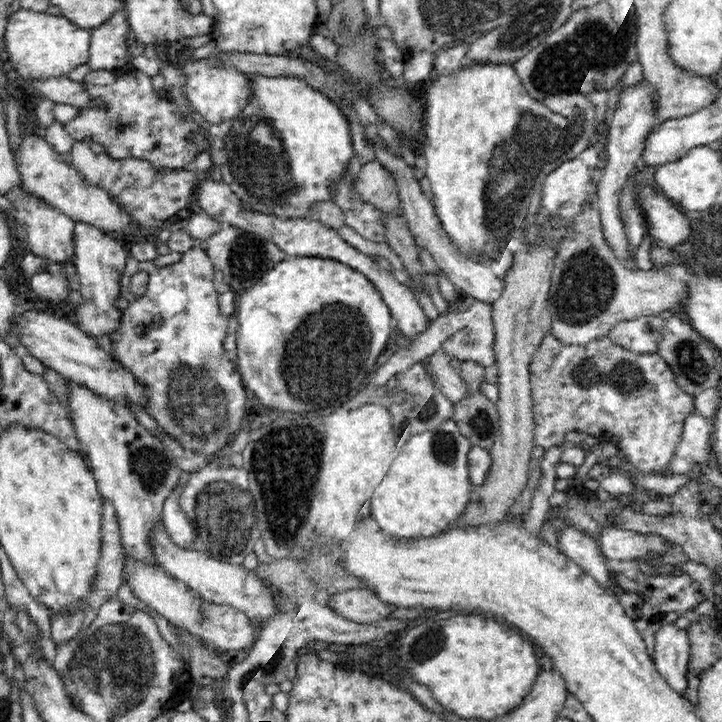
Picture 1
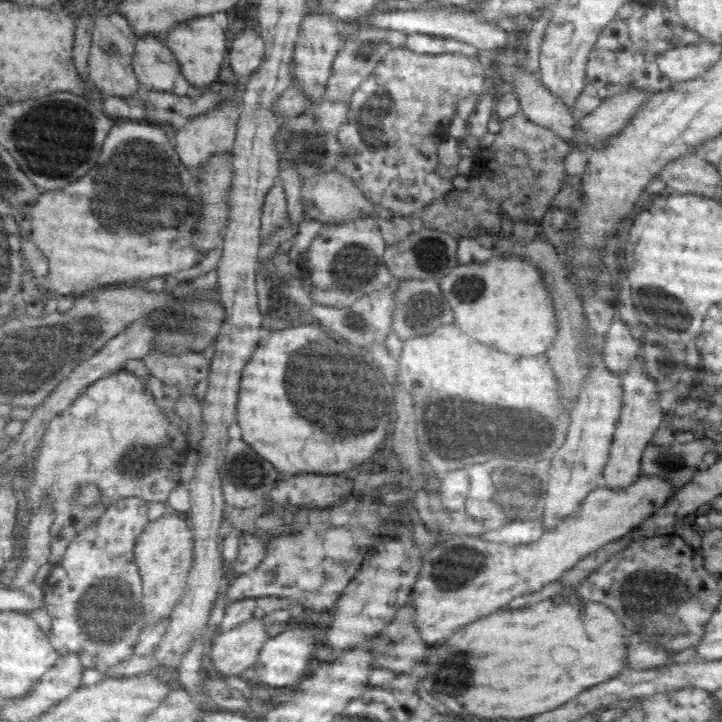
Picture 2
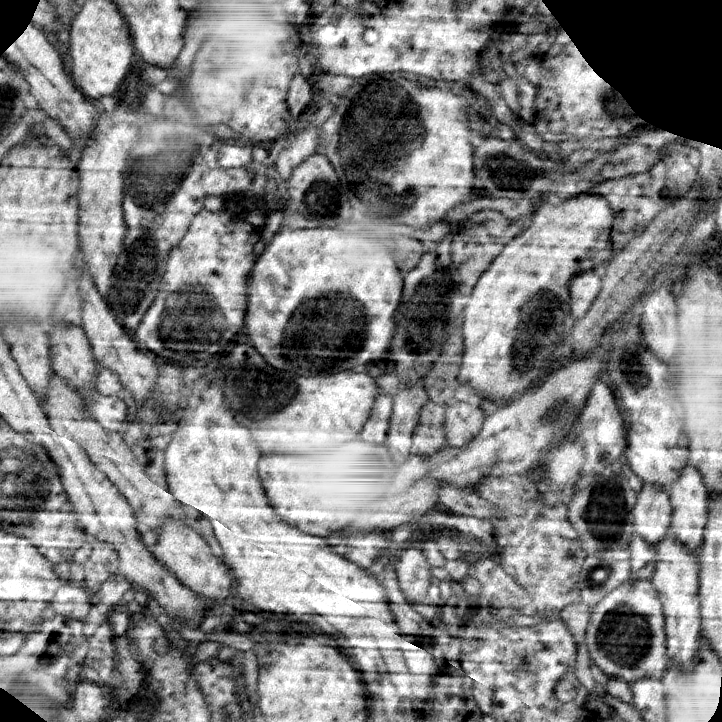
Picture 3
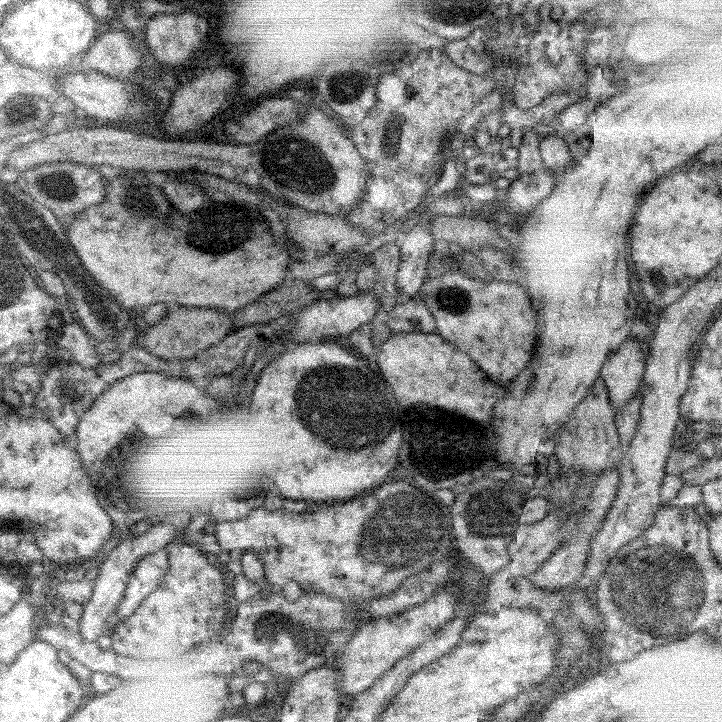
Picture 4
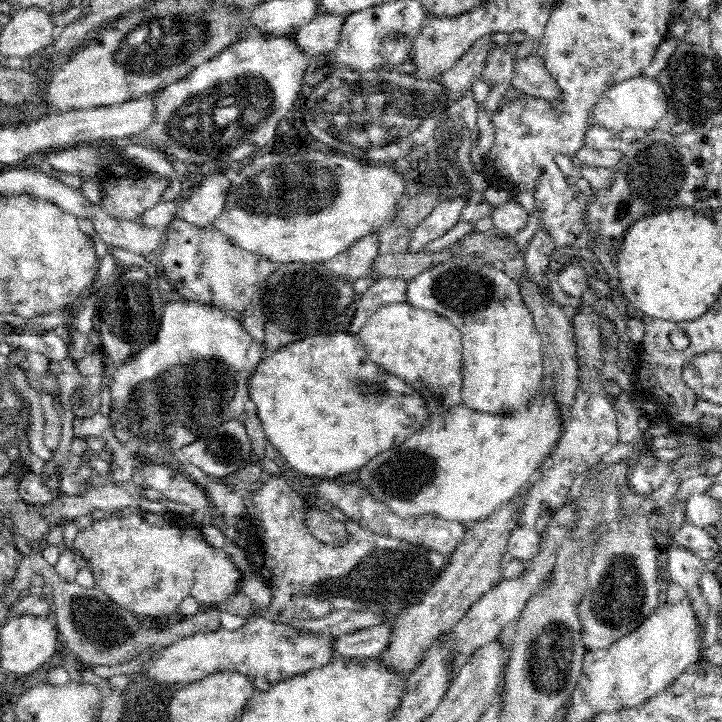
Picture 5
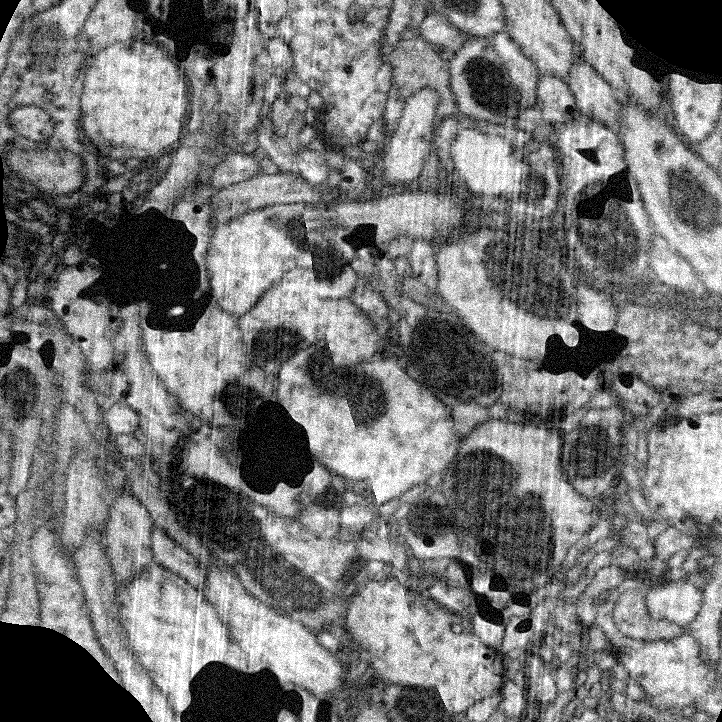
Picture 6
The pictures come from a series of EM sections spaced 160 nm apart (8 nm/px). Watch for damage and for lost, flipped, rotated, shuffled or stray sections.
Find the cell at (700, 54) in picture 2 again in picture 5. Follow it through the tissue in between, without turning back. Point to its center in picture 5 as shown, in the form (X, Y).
(638, 104)

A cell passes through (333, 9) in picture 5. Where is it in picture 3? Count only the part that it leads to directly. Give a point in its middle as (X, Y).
(674, 577)

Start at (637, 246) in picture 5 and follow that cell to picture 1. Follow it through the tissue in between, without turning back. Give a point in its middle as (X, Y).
(476, 669)

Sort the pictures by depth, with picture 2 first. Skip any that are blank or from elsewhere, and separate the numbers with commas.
2, 1, 4, 3, 6, 5

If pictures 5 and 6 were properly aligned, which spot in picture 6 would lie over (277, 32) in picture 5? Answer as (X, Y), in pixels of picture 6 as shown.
(611, 144)

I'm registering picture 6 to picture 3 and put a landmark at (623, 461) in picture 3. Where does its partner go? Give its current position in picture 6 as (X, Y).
(541, 134)

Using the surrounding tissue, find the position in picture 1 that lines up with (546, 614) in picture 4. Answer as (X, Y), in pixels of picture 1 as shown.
(84, 557)

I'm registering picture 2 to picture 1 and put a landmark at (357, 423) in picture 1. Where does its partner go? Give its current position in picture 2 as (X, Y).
(411, 358)

